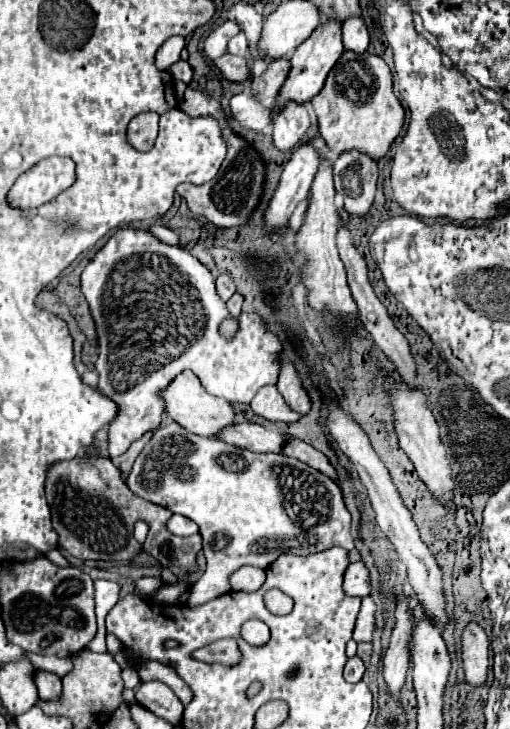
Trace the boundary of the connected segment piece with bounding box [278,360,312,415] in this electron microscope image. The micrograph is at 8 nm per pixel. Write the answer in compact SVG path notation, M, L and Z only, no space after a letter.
M290 360L282 362L282 372L278 378L278 390L282 392L286 402L290 402L290 408L294 408L295 412L302 415L308 413L312 406L308 390L302 386L300 372L296 370L296 366Z

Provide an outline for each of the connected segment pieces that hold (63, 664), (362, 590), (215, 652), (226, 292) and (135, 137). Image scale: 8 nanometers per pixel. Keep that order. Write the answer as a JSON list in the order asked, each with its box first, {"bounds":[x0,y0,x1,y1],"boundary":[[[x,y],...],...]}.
[{"bounds":[25,652,73,678],"boundary":[[[25,652],[25,654],[34,666],[55,673],[60,678],[65,676],[73,668],[70,657],[59,658],[57,656],[44,656],[31,652]]]},{"bounds":[344,562,370,596],"boundary":[[[354,562],[344,574],[344,590],[350,596],[368,596],[370,594],[370,572],[364,562]]]},{"bounds":[194,638,240,664],"boundary":[[[224,638],[218,642],[212,642],[204,648],[198,648],[194,652],[196,660],[204,660],[204,662],[224,662],[224,664],[236,664],[240,660],[240,650],[234,638]]]},{"bounds":[216,274,236,300],"boundary":[[[220,274],[216,278],[216,288],[218,288],[218,294],[222,300],[228,300],[236,292],[236,284],[228,274]]]},{"bounds":[128,112,158,150],"boundary":[[[154,112],[138,114],[128,124],[128,142],[136,150],[150,150],[152,142],[156,140],[156,134],[158,134],[158,114]]]}]

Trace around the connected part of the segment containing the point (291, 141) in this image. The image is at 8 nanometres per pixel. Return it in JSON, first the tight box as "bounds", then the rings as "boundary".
{"bounds":[274,100,310,150],"boundary":[[[288,100],[282,110],[274,112],[274,146],[280,150],[296,148],[310,126],[310,114],[304,104]]]}

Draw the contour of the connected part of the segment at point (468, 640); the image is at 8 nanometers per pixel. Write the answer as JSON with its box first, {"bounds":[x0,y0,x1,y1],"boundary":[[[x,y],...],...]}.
{"bounds":[462,622,488,686],"boundary":[[[470,622],[462,632],[462,662],[466,680],[472,686],[482,686],[488,678],[488,634],[476,622]]]}

